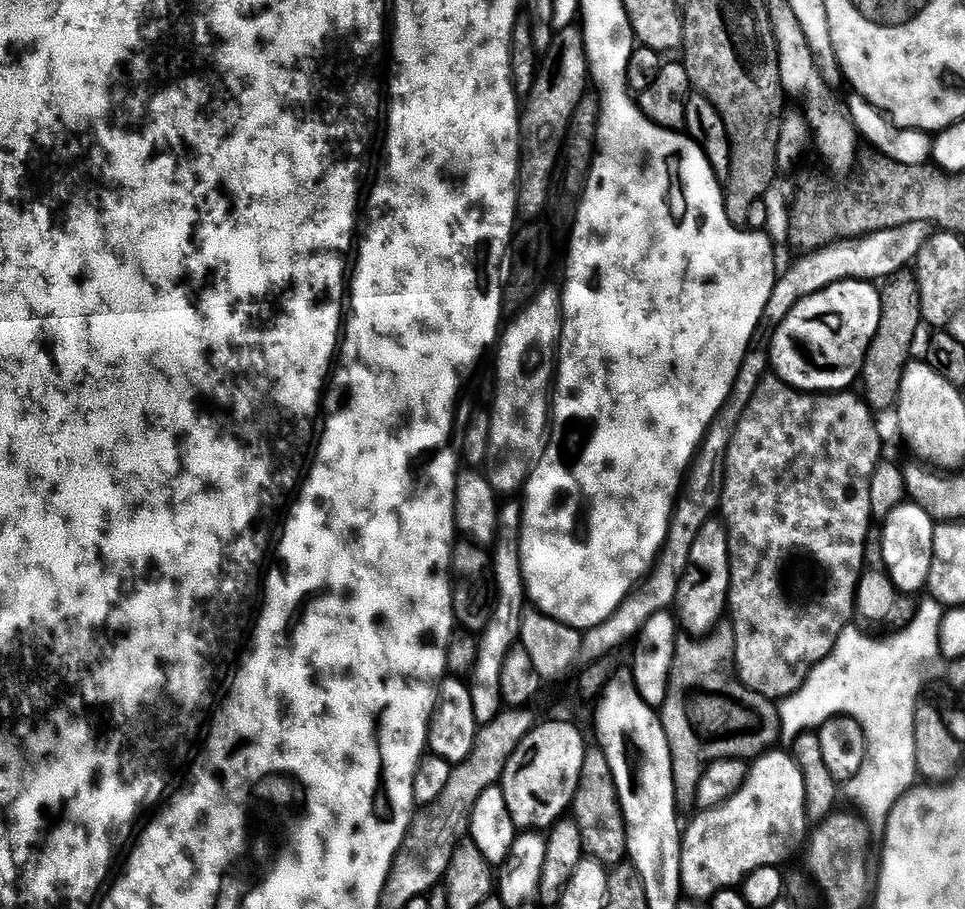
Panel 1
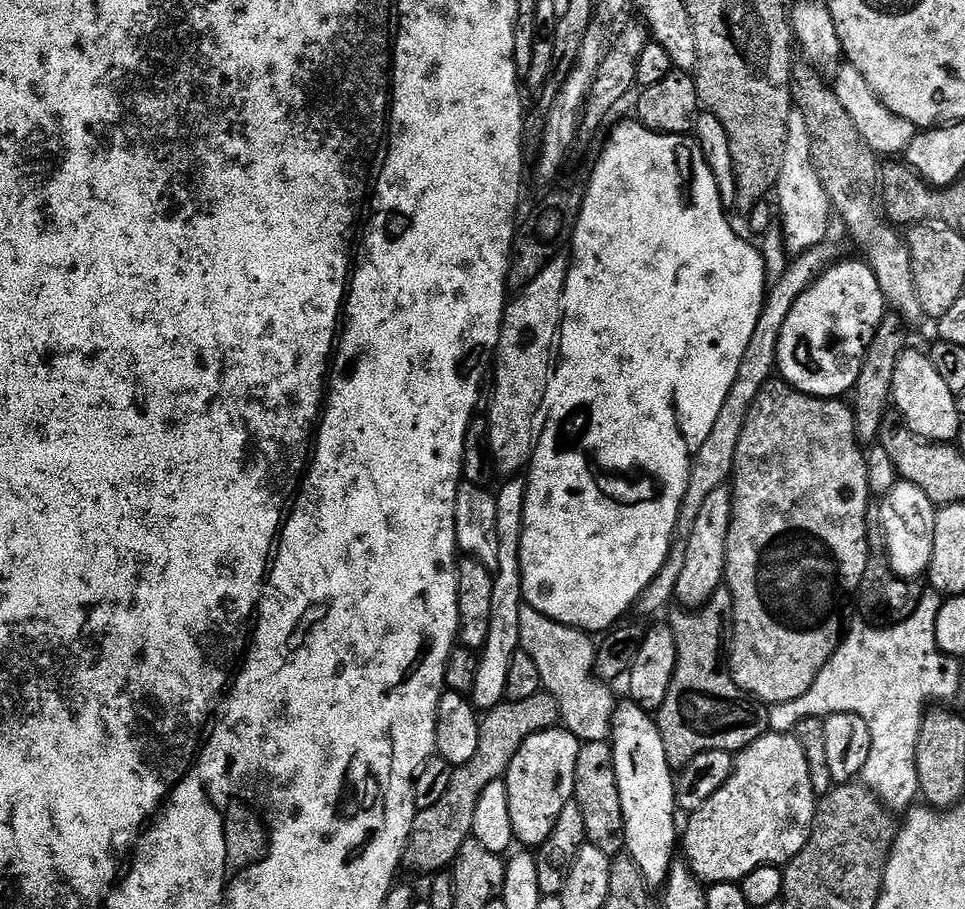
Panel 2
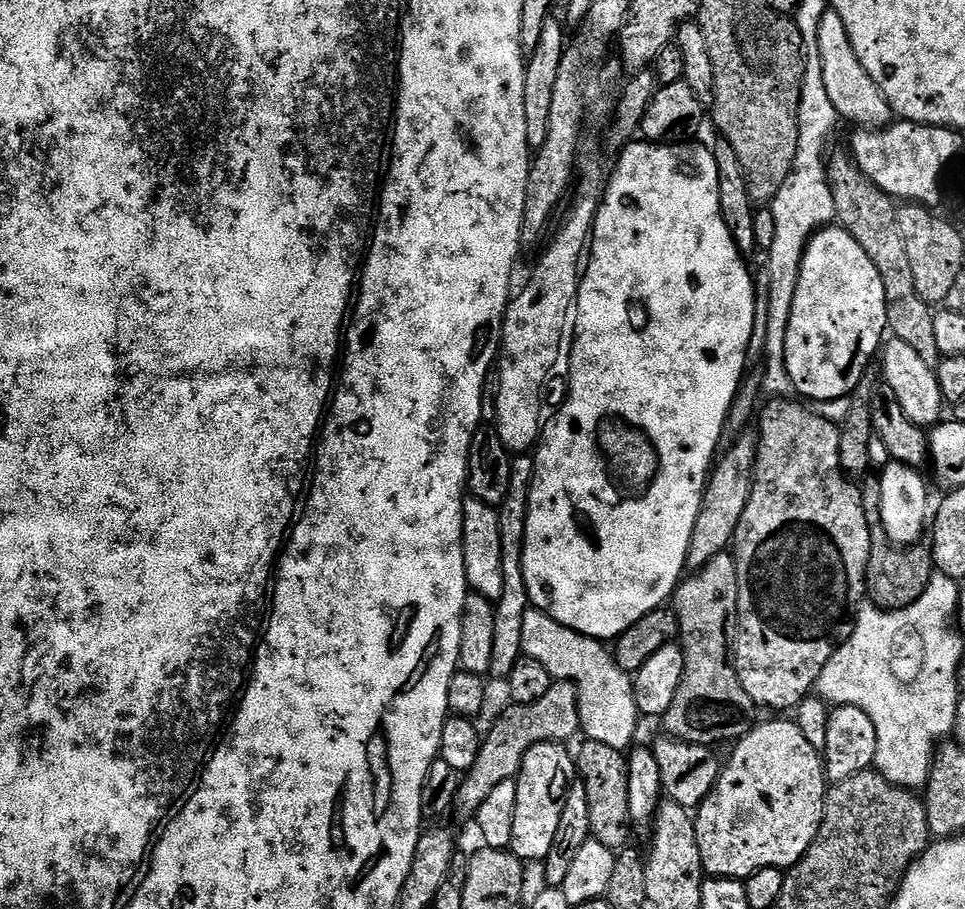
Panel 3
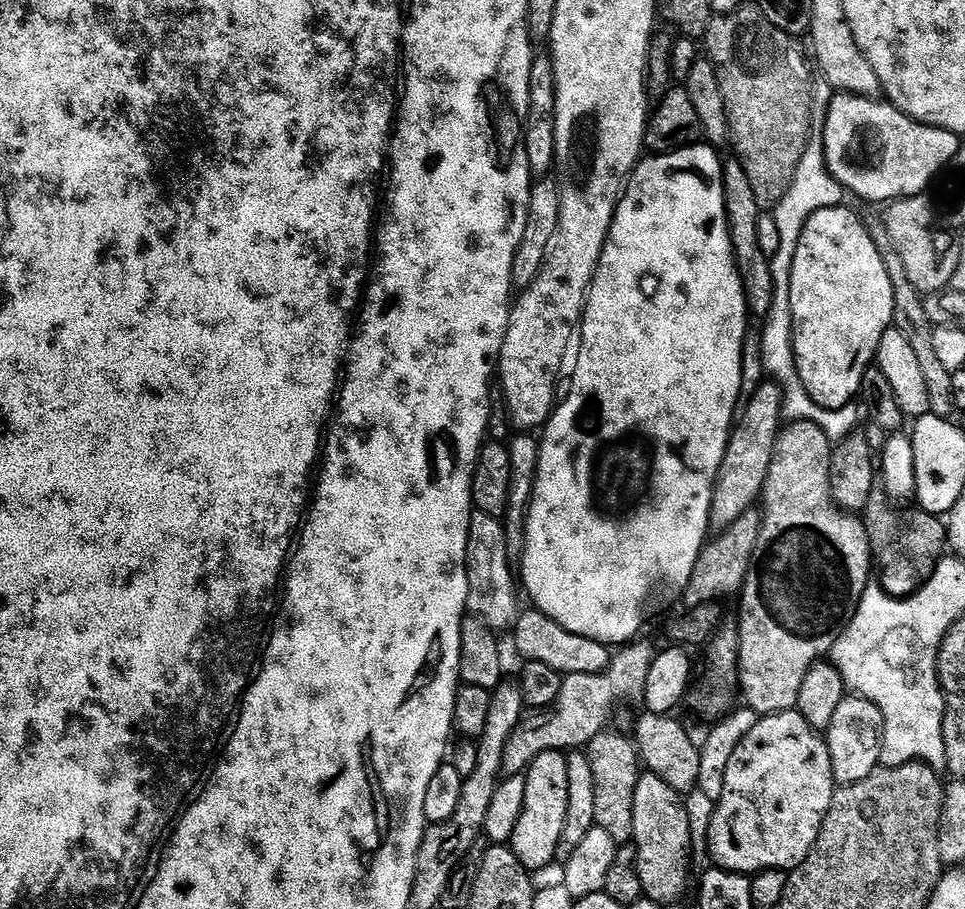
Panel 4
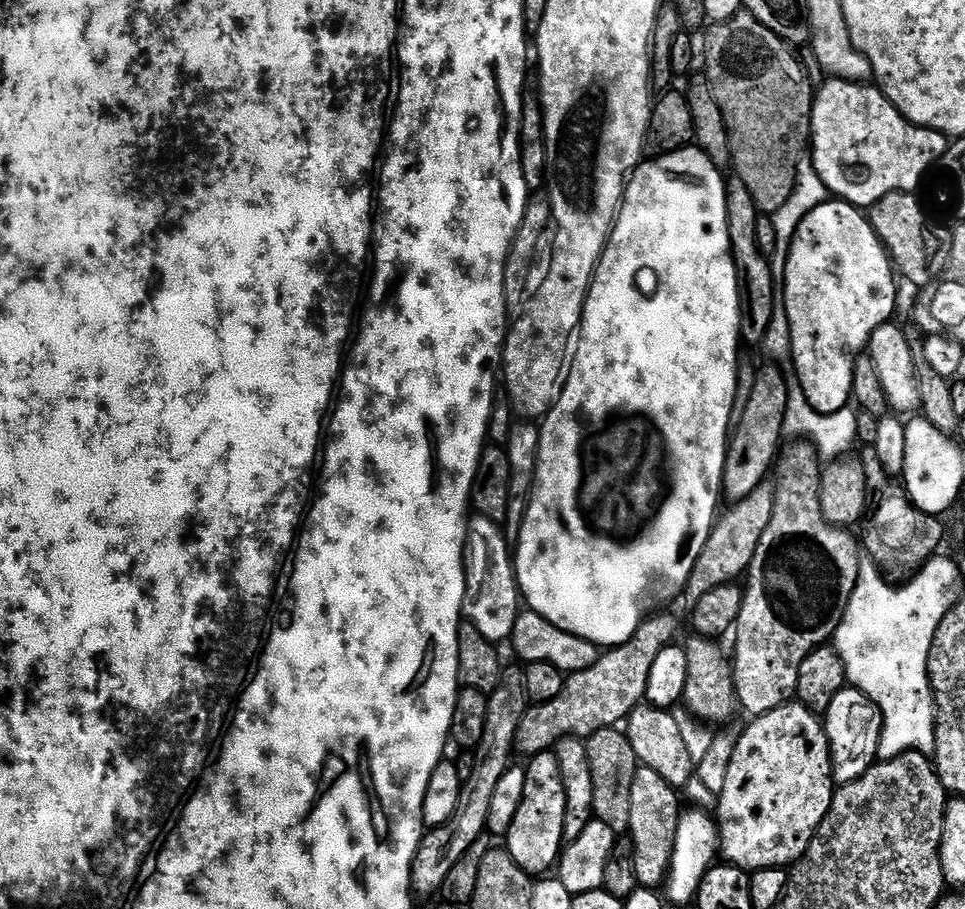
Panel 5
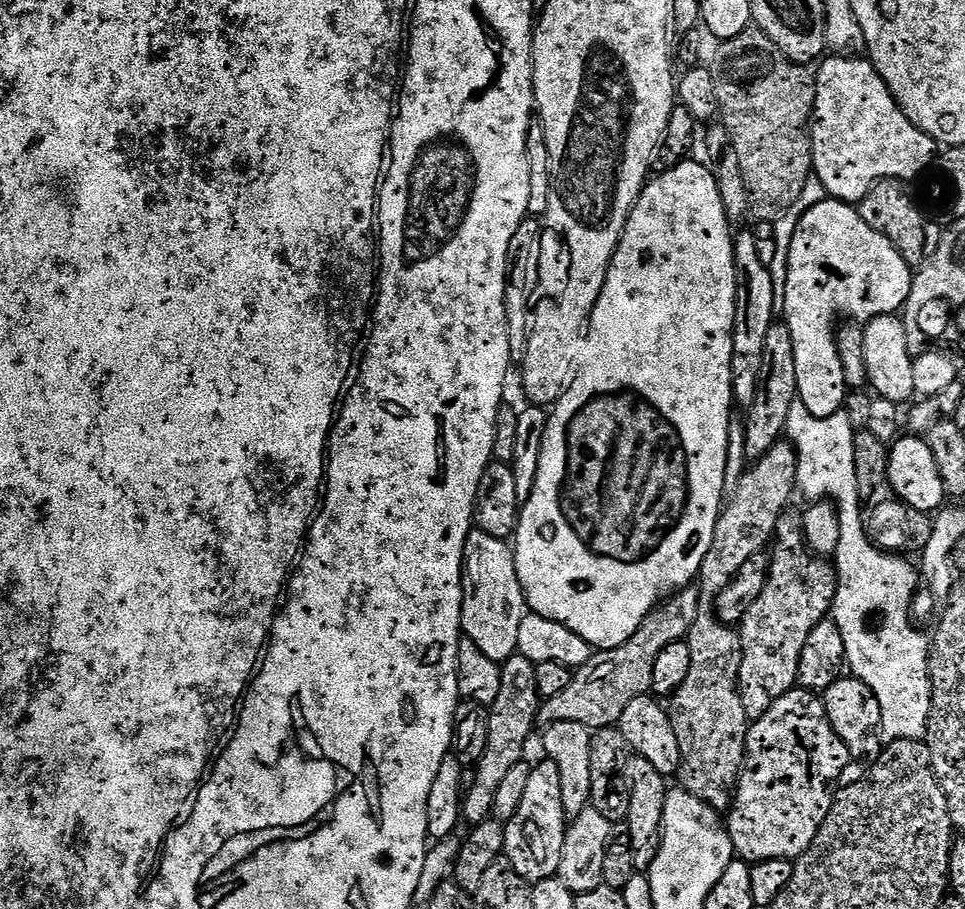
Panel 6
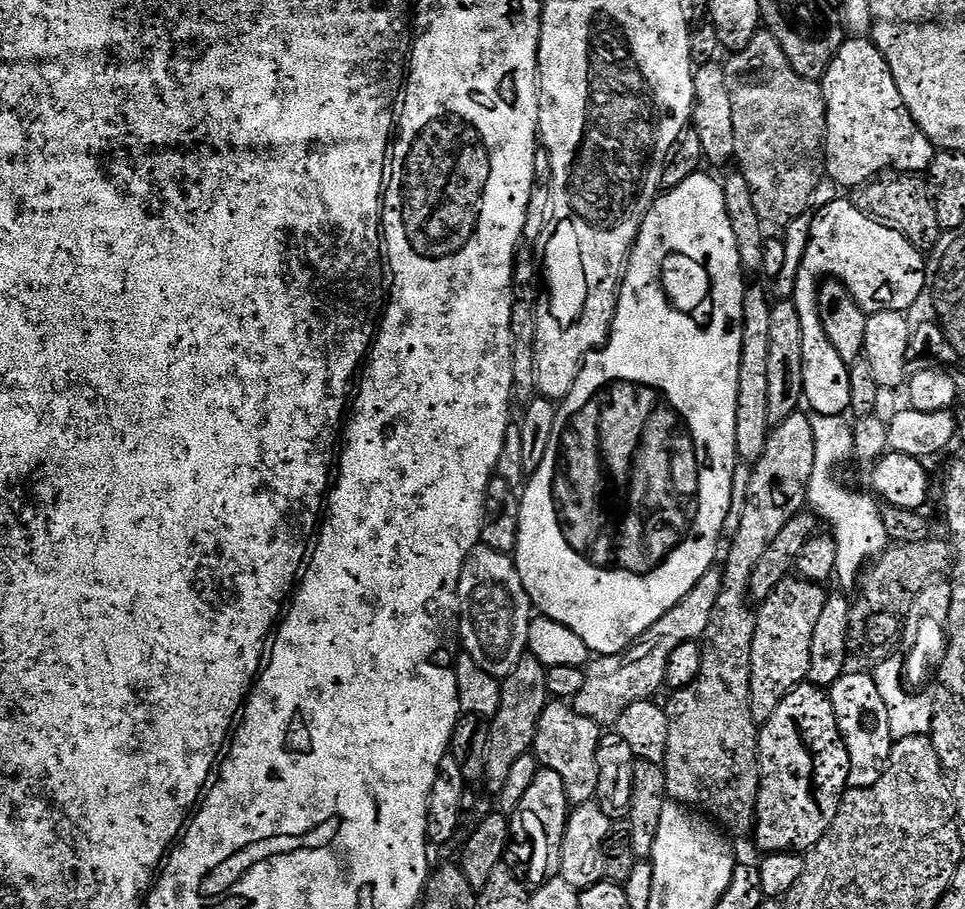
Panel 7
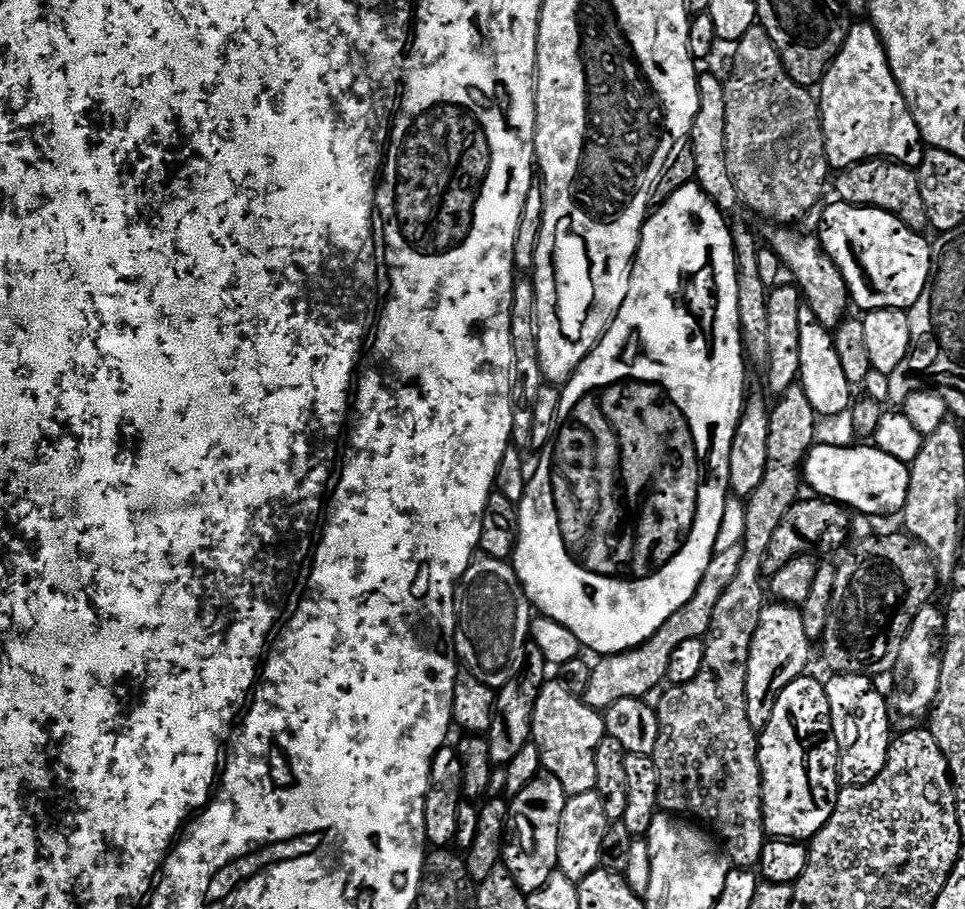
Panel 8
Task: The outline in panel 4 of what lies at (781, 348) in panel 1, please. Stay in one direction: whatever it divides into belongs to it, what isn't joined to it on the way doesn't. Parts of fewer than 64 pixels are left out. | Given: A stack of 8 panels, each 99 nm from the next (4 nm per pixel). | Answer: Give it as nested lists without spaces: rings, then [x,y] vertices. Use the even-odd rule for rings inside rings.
[[[848,206],[818,210],[805,222],[798,238],[790,274],[790,305],[793,311],[793,350],[798,374],[810,398],[823,408],[840,409],[857,399],[866,370],[875,361],[882,334],[893,327],[894,286],[886,270],[884,252],[866,225]]]

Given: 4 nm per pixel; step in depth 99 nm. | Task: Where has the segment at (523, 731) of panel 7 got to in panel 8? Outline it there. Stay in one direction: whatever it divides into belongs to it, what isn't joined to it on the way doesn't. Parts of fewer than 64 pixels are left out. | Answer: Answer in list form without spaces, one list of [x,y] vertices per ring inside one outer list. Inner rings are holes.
[[[531,640],[527,644],[525,668],[510,680],[506,686],[497,691],[496,714],[491,729],[486,733],[490,746],[490,756],[495,767],[504,768],[512,763],[523,748],[532,739],[534,706],[537,705],[538,694],[542,686],[547,683],[548,663],[537,644]]]

